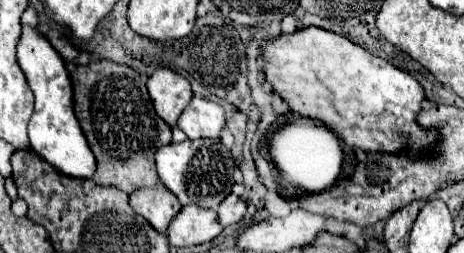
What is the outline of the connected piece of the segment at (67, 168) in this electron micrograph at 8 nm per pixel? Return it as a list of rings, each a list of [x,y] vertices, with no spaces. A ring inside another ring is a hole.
[[[22,27],[18,63],[36,97],[36,107],[28,125],[32,151],[36,151],[36,155],[40,155],[46,163],[52,163],[52,167],[56,167],[64,175],[72,175],[76,179],[90,179],[96,171],[96,161],[74,115],[72,83],[64,61],[38,29]]]

